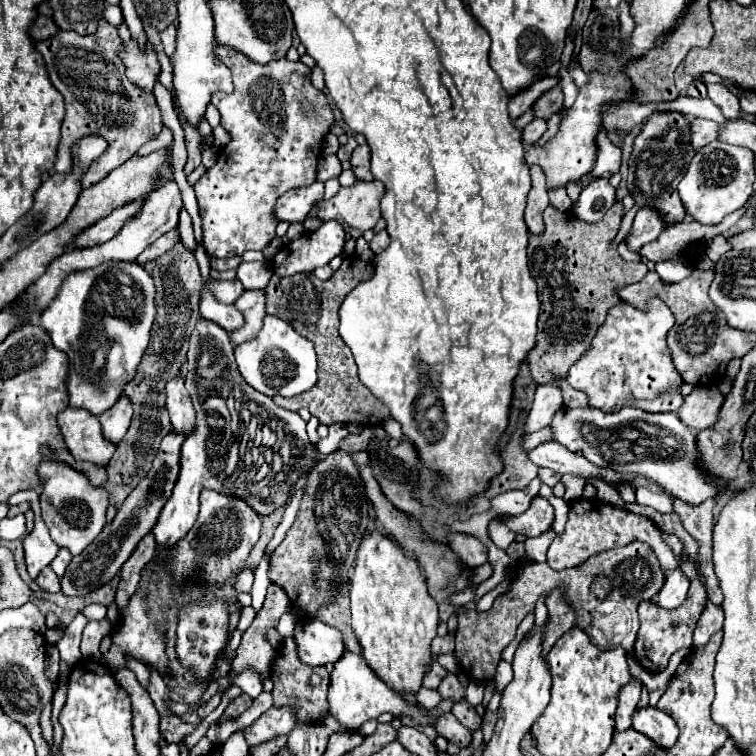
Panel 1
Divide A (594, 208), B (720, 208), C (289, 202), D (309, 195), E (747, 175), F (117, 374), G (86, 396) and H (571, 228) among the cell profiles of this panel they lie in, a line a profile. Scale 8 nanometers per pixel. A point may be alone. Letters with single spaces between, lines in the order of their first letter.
A
B E
C D
F G
H

